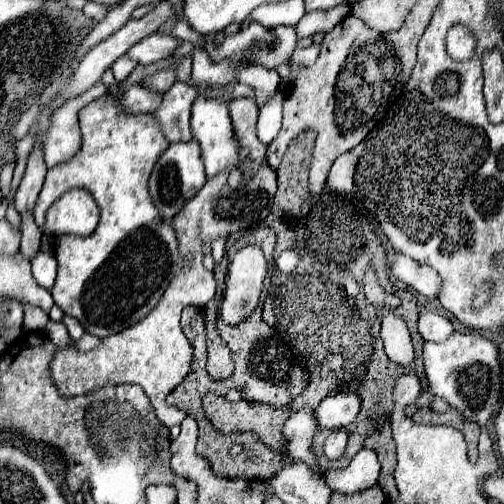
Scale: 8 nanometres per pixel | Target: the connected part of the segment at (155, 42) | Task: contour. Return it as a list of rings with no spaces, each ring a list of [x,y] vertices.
[[[148,35],[132,49],[128,49],[128,57],[138,61],[140,65],[150,65],[162,59],[168,59],[178,49],[178,39],[172,35]]]

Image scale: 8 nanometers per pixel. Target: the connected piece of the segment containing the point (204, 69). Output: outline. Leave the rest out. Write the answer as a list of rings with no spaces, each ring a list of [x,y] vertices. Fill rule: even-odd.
[[[202,49],[192,51],[192,77],[202,85],[218,85],[218,87],[236,81],[229,59],[212,63],[208,55],[202,53]]]

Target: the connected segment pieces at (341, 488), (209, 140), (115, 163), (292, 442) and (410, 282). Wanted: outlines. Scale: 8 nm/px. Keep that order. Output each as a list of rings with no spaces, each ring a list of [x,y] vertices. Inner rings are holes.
[[[361,449],[343,470],[330,471],[324,475],[326,484],[335,491],[352,494],[377,484],[378,459],[371,459]]]
[[[198,97],[194,101],[194,105],[192,105],[190,127],[192,127],[192,137],[200,143],[200,153],[202,153],[202,161],[204,161],[204,167],[206,167],[206,175],[212,177],[212,175],[216,175],[222,169],[232,165],[234,171],[232,171],[228,181],[230,181],[230,187],[234,189],[242,179],[242,171],[238,169],[238,143],[236,143],[234,133],[232,133],[232,125],[230,125],[226,103]]]
[[[104,95],[80,109],[82,147],[64,165],[48,169],[36,203],[36,223],[40,229],[44,229],[48,207],[68,189],[86,189],[100,207],[100,223],[94,235],[56,239],[54,257],[58,261],[58,275],[52,287],[54,303],[62,313],[78,319],[86,333],[96,337],[114,335],[148,315],[172,281],[180,259],[176,233],[160,217],[148,195],[152,163],[168,147],[168,141],[150,113],[122,115],[112,103]]]
[[[296,411],[284,425],[284,443],[288,454],[294,460],[304,461],[309,465],[309,455],[312,455],[312,470],[320,475],[317,459],[310,451],[310,441],[316,433],[316,417],[308,411]]]
[[[401,253],[392,261],[392,273],[398,281],[424,297],[434,299],[440,291],[440,277],[436,275],[436,271]]]

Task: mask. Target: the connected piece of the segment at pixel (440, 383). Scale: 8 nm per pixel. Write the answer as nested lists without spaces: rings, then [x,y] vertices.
[[[454,331],[446,341],[424,341],[424,371],[430,393],[442,397],[452,409],[458,409],[468,421],[486,425],[500,409],[500,361],[498,347],[478,331]]]

